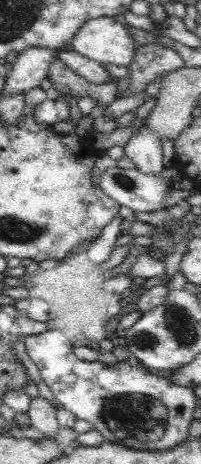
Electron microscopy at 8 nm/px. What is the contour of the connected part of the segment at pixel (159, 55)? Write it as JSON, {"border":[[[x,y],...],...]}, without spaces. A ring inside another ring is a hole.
{"border":[[[156,42],[140,45],[135,50],[134,62],[127,66],[131,72],[129,78],[132,86],[126,94],[138,94],[158,74],[171,73],[184,66],[184,59],[169,46]]]}

